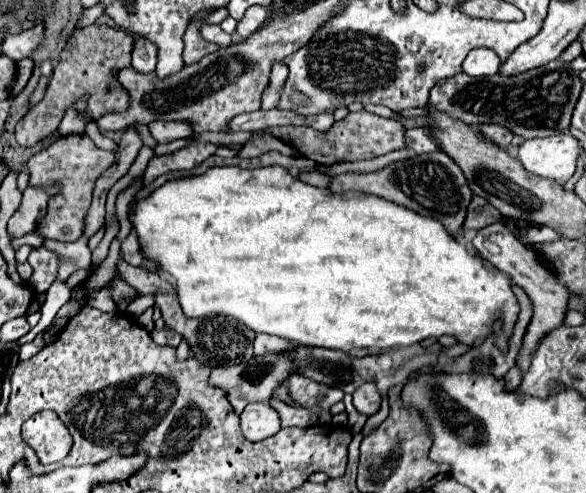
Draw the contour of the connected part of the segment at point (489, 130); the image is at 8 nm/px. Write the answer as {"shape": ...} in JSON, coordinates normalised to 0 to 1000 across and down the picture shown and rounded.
{"shape":[[[826,252],[826,256],[819,256],[819,276],[826,284],[836,284],[840,292],[846,292],[853,300],[857,296],[870,296],[870,284],[877,280],[877,272],[870,264],[863,264],[863,260],[850,256],[850,252]]]}

